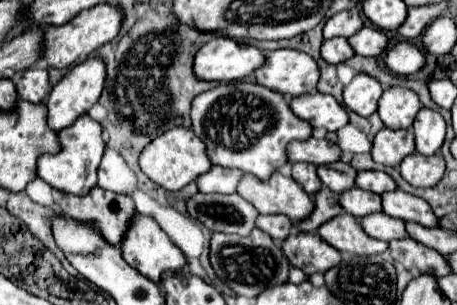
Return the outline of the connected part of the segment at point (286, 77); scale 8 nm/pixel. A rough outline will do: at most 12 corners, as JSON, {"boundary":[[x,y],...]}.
{"boundary":[[298,50],[268,52],[256,84],[296,98],[316,88],[318,66]]}

